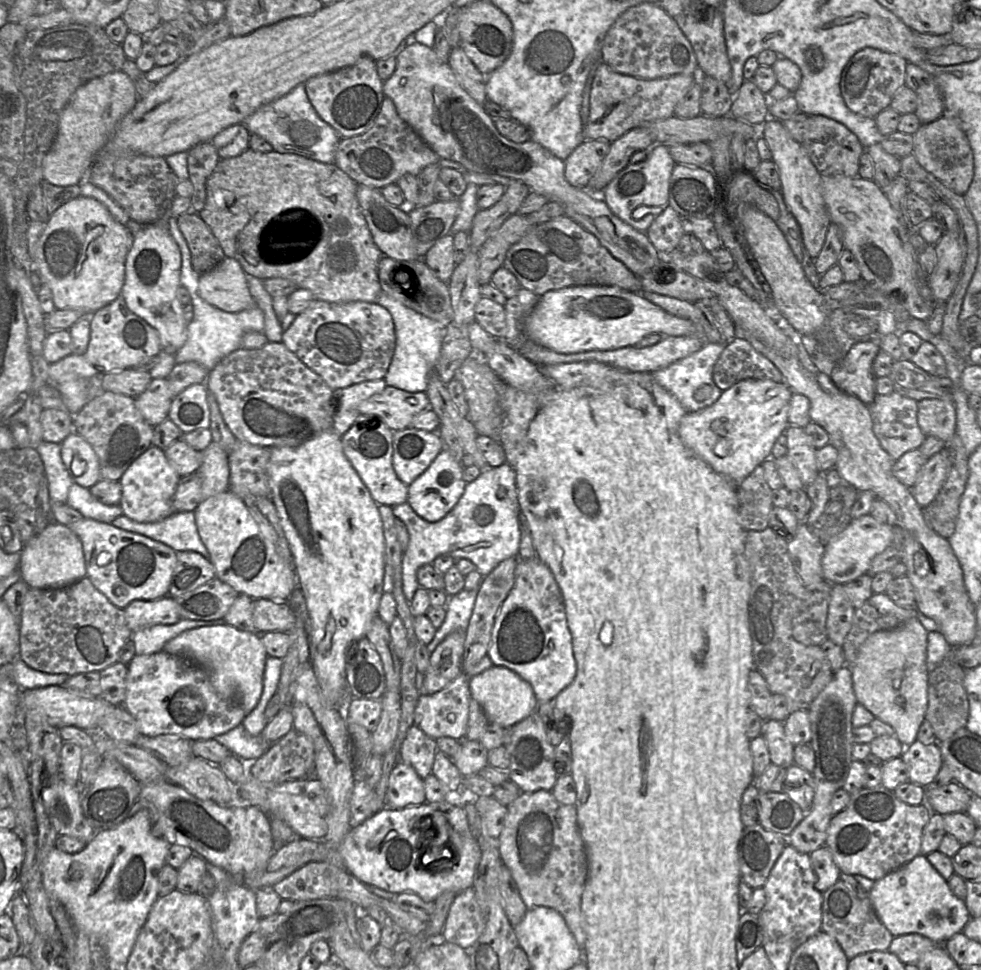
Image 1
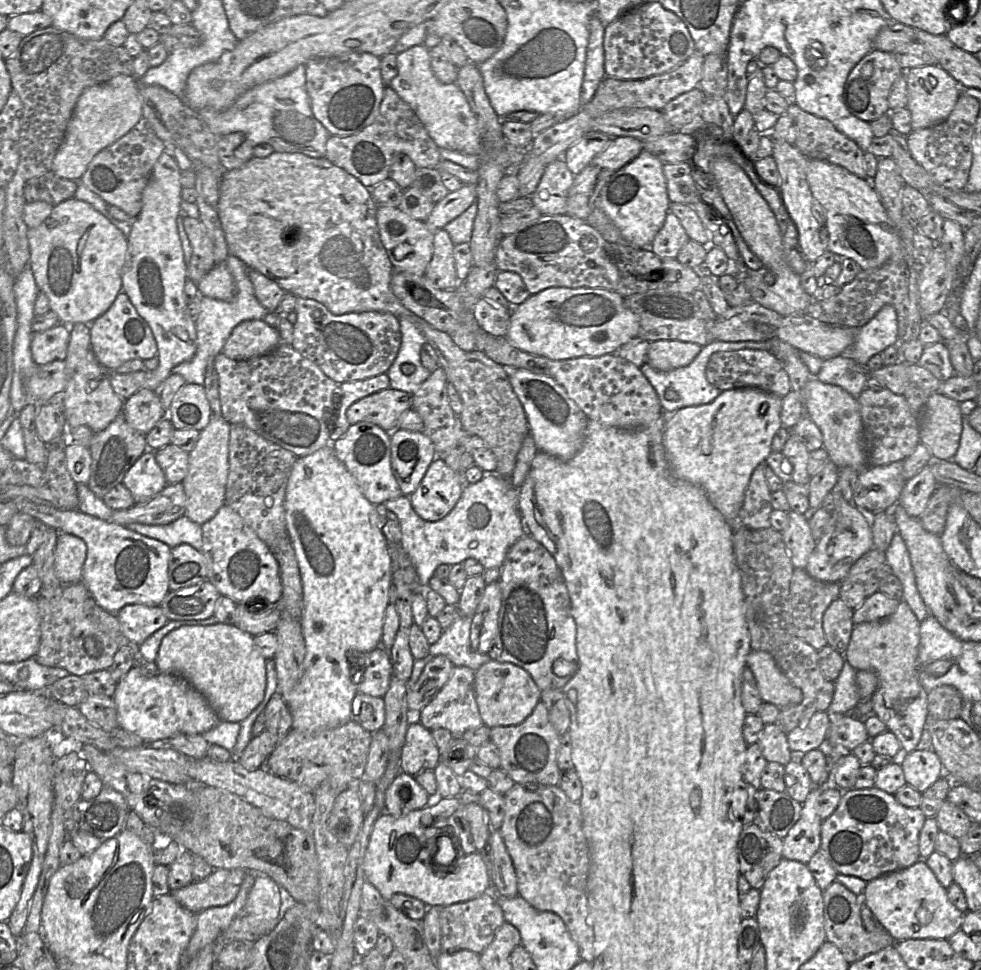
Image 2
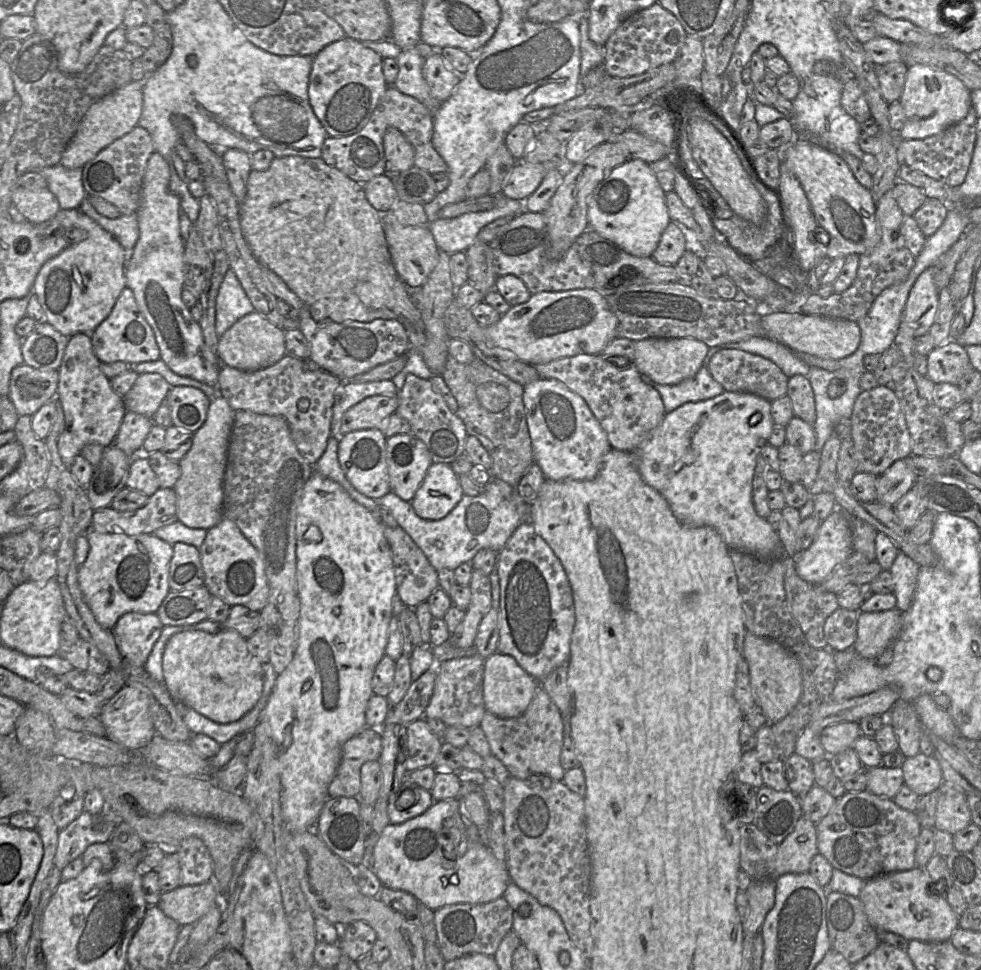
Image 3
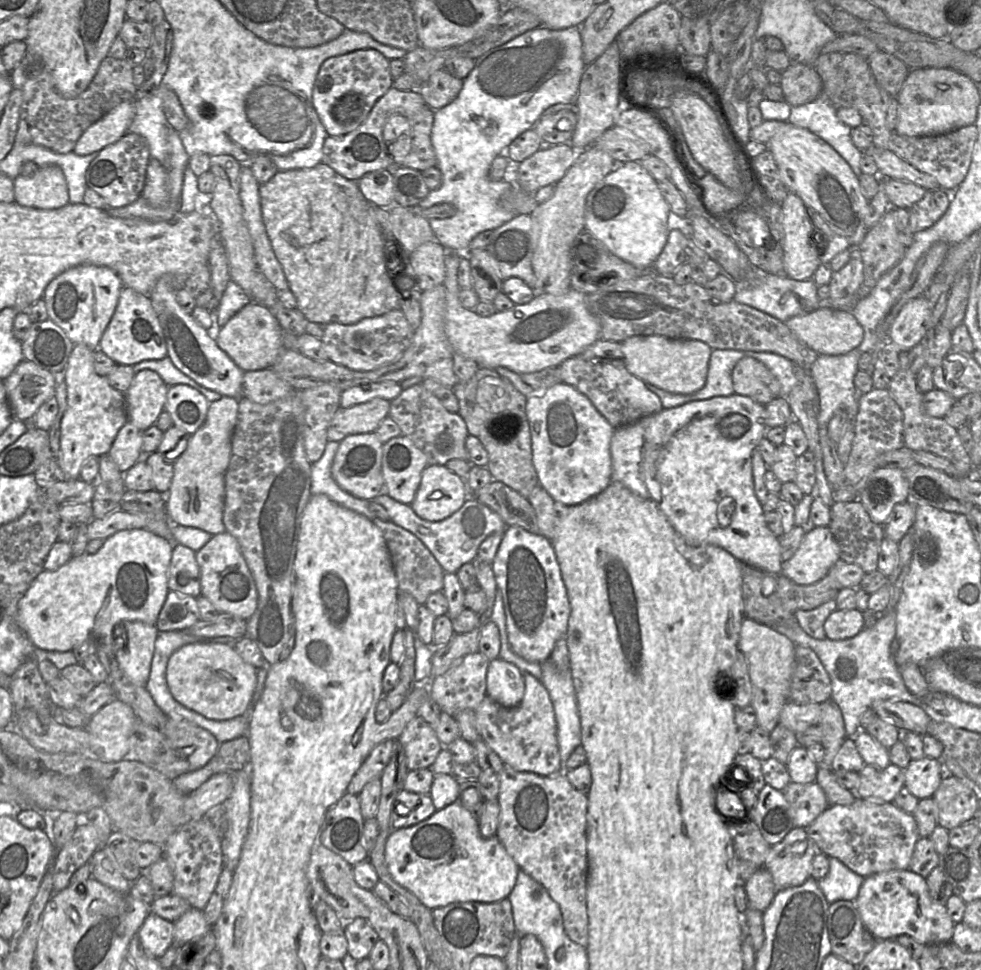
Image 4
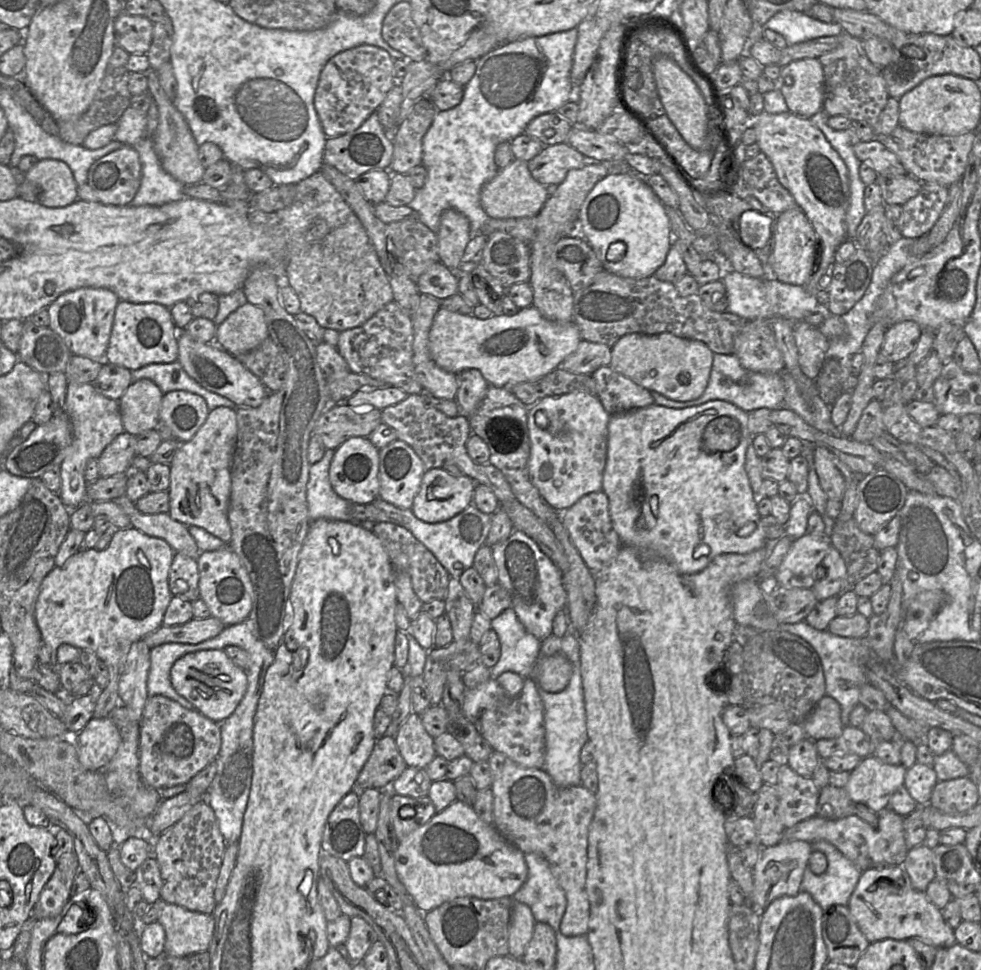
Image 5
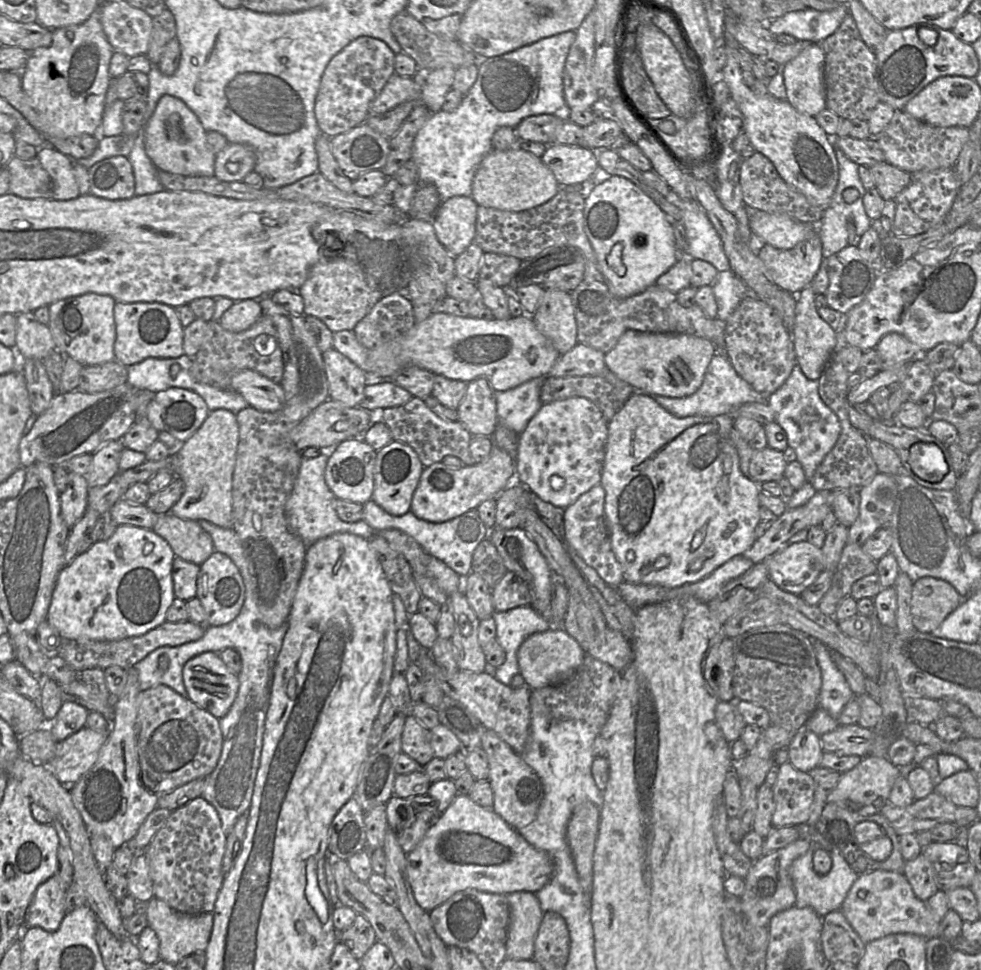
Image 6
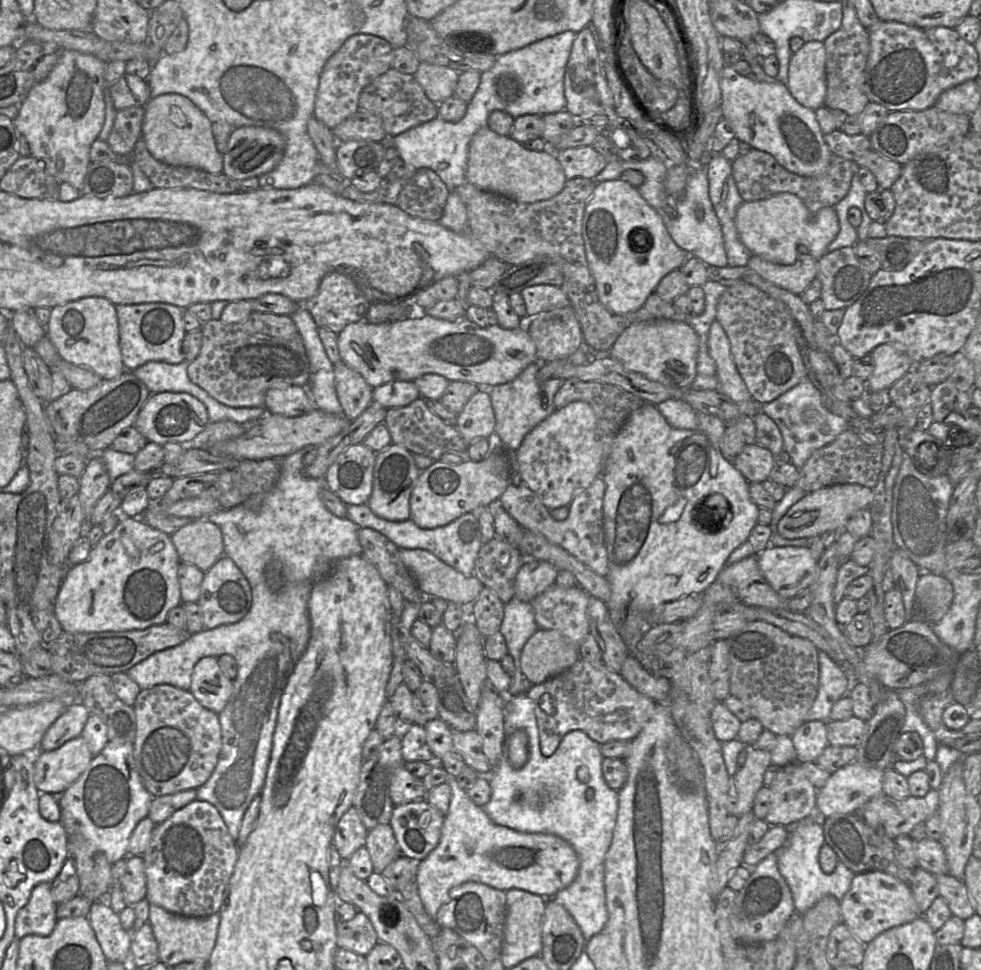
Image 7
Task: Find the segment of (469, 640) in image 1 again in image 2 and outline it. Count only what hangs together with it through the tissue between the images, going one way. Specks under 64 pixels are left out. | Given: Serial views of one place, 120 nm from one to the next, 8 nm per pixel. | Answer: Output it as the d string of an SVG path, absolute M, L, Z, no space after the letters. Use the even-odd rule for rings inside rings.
M499 581L487 584L483 597L477 606L470 628L472 649L480 654L488 654L497 633L498 616L502 604Z

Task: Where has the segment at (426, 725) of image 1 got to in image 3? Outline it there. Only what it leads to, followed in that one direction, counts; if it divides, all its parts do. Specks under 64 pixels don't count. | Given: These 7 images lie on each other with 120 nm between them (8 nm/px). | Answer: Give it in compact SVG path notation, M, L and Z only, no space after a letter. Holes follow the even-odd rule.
M480 655L455 658L436 664L433 695L425 710L424 719L439 719L445 725L471 729L479 726L486 712L483 699L484 660Z

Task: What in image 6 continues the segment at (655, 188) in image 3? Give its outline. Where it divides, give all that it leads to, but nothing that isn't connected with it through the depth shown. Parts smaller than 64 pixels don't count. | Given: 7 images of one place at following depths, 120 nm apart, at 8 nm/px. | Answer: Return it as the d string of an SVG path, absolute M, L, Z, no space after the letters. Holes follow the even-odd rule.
M611 176L585 199L583 227L600 271L618 298L628 298L656 283L677 261L671 224L666 214L630 180Z

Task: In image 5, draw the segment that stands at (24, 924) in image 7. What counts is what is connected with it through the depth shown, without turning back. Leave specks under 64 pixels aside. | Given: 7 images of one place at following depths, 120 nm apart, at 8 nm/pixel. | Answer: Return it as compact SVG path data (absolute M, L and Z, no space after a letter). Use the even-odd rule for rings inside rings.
M74 851L56 859L56 867L40 892L33 911L32 919L52 918L60 914L70 899L73 879L80 870Z

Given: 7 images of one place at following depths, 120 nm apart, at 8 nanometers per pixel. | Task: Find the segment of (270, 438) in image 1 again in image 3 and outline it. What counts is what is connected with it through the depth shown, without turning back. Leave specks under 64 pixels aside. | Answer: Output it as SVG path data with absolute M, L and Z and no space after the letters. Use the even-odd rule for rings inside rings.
M286 354L275 364L253 371L243 371L220 363L217 387L218 395L225 398L234 411L283 416L297 450L313 466L324 453L331 437L336 392L343 381L321 368L309 370L305 360Z

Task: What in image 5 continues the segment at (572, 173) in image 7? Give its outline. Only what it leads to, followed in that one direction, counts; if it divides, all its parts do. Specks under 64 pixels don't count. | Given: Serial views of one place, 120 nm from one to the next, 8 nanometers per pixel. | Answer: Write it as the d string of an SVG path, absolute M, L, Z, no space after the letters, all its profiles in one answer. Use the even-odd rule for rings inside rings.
M567 142L544 146L542 151L527 162L532 177L544 186L559 185L568 171L582 168L585 164L599 162L586 158Z

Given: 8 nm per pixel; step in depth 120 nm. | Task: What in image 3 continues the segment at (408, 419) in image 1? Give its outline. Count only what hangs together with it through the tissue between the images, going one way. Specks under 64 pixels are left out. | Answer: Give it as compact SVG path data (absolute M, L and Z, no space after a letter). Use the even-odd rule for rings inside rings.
M375 395L365 398L345 412L339 436L359 430L380 430L386 420L396 412L397 407L397 396Z

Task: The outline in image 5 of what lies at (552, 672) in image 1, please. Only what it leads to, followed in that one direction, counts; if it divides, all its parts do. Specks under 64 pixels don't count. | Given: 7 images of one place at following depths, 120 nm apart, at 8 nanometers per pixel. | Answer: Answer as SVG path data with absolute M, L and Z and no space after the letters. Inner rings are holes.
M520 530L492 547L493 559L498 571L498 581L511 597L511 608L525 629L543 641L552 635L552 623L556 614L566 610L567 593L562 575L552 560L542 552L537 543Z

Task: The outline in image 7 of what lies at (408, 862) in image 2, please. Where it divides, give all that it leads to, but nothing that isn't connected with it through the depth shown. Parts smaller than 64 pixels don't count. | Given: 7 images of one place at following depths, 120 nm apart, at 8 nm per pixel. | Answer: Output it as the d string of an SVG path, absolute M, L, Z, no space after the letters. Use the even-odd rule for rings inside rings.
M446 773L451 799L438 845L420 861L416 884L426 912L436 919L439 908L449 900L449 891L474 881L508 891L520 889L552 898L577 877L579 857L564 839L542 833L523 833L495 824L482 807L477 806L461 789L456 777Z

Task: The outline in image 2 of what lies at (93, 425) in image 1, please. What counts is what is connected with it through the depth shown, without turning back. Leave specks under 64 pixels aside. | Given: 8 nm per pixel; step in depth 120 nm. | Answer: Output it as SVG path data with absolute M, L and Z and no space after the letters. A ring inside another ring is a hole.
M121 413L104 430L95 432L92 437L89 446L91 473L86 485L96 496L102 498L109 490L122 483L126 472L147 449L146 434L133 429Z

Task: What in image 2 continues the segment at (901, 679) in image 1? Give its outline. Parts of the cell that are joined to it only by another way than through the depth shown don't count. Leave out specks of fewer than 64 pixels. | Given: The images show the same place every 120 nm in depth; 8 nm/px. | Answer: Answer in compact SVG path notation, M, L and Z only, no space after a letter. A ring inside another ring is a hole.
M900 601L896 611L890 616L872 622L854 625L844 659L856 671L872 670L876 673L878 684L871 696L873 714L898 738L904 753L917 749L921 734L927 723L927 692L916 675L918 648L920 643L920 622L905 601Z

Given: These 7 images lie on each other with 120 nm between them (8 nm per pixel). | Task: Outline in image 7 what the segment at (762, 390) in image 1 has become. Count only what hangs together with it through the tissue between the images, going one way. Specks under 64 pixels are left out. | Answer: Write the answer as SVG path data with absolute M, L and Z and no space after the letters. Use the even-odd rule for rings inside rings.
M644 403L630 415L614 440L611 453L604 462L601 477L605 483L603 528L608 556L606 579L611 587L611 595L606 605L617 630L628 616L646 616L647 612L657 605L671 602L687 595L700 595L717 580L717 576L726 565L726 560L730 554L748 540L750 532L758 523L760 507L750 497L750 482L736 469L734 464L724 458L720 449L716 449L704 433L699 430L686 430L672 427L660 414L657 407L652 404ZM716 493L722 494L727 499L728 512L722 523L712 525L711 522L705 519L706 508L704 500L708 496Z

